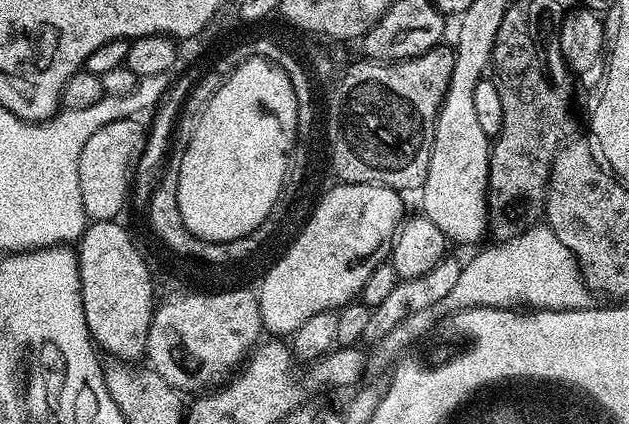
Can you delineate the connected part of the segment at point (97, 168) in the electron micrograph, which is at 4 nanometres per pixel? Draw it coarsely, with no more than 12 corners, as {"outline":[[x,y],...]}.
{"outline":[[140,120],[112,121],[83,146],[79,195],[90,222],[120,218]]}

